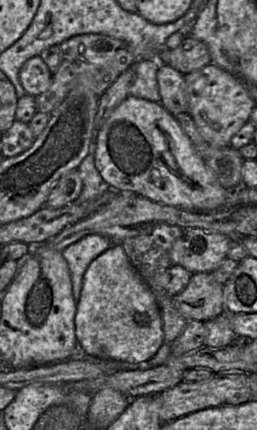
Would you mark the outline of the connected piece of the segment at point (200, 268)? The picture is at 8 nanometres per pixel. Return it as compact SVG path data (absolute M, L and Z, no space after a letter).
M199 228L184 229L183 235L175 241L170 252L172 265L180 265L196 273L212 273L227 258L229 238L226 235L207 232Z

